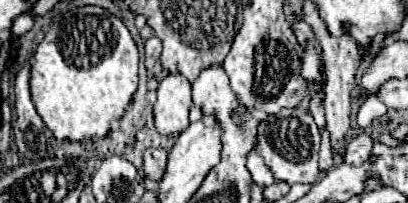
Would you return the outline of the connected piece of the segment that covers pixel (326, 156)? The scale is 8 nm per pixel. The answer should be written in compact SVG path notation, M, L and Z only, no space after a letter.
M328 132L322 134L322 148L320 148L320 170L326 172L332 168L332 148L330 148L330 142L328 142Z

